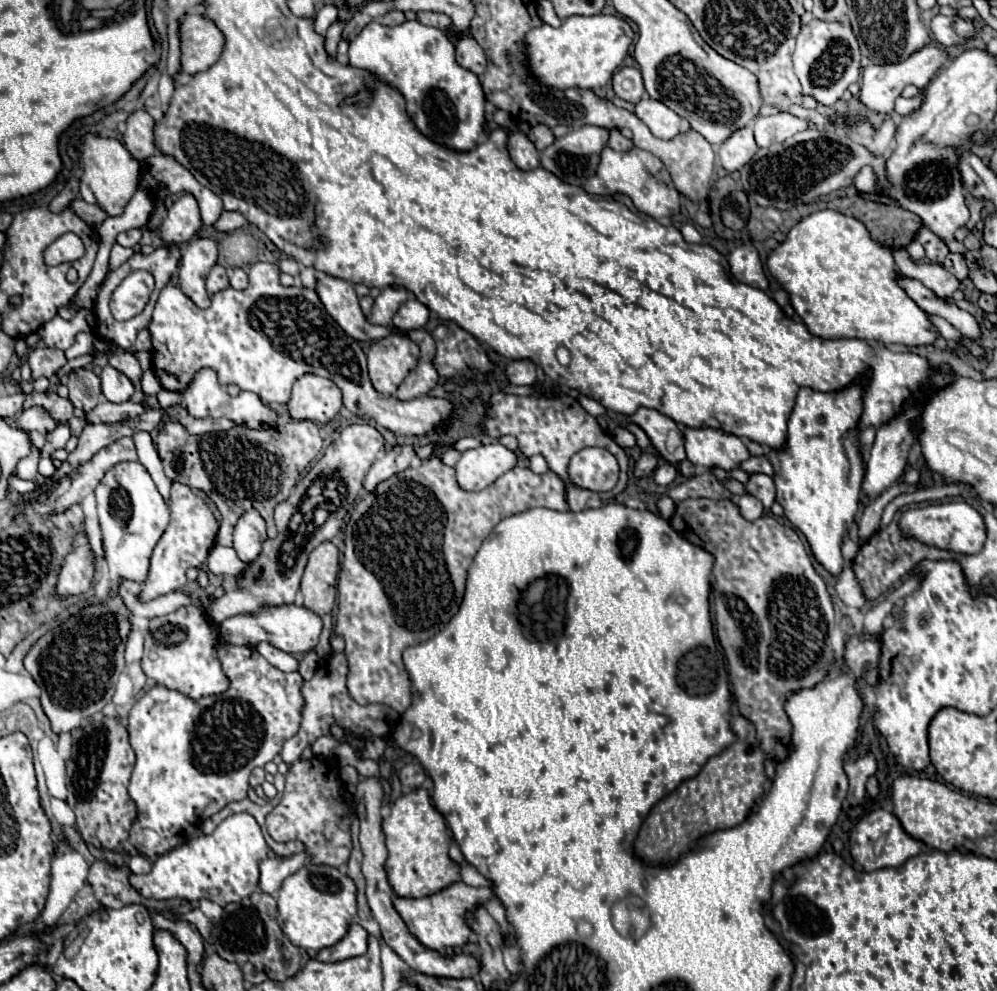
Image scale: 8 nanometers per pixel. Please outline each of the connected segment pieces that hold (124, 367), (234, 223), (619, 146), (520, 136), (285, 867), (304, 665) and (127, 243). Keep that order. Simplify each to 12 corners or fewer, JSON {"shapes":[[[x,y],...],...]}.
{"shapes":[[[132,351],[110,353],[110,365],[138,385],[142,367]],[[224,211],[218,231],[246,227],[248,221],[236,211]],[[616,127],[608,129],[608,145],[614,151],[628,151],[632,141]],[[526,133],[508,137],[510,159],[524,171],[540,165],[538,149]],[[306,855],[268,857],[260,863],[258,887],[276,897],[284,877],[298,871]],[[314,651],[306,653],[300,661],[300,673],[310,679],[318,669],[318,657]],[[140,229],[124,231],[116,237],[122,247],[136,247]]]}

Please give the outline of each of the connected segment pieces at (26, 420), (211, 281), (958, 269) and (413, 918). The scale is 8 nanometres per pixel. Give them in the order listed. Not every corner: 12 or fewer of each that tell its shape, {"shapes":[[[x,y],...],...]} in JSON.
{"shapes":[[[40,407],[26,409],[12,427],[26,431],[52,431],[58,423]],[[214,265],[206,277],[208,293],[226,289],[228,275],[222,265]],[[949,253],[943,263],[959,281],[968,277],[965,257]],[[464,883],[394,909],[424,947],[466,945],[464,913],[492,897]]]}

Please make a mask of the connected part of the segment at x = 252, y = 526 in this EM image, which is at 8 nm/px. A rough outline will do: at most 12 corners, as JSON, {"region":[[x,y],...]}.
{"region":[[256,509],[242,513],[234,531],[240,561],[258,557],[266,521]]}

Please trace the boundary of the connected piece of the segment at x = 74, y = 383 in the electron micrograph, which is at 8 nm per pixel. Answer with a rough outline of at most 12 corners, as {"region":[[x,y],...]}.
{"region":[[90,369],[68,373],[66,387],[74,407],[92,411],[102,393]]}

